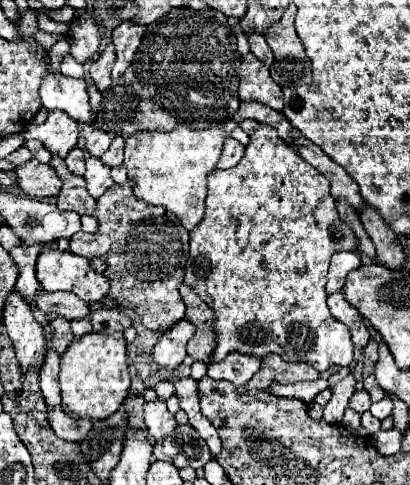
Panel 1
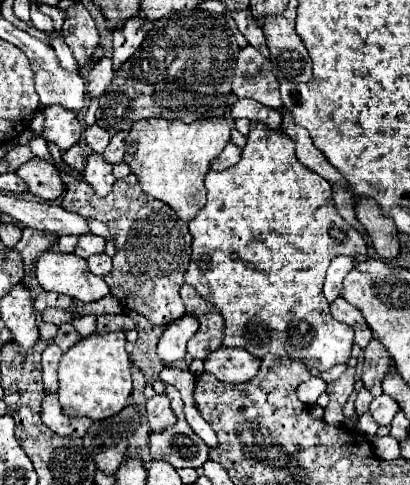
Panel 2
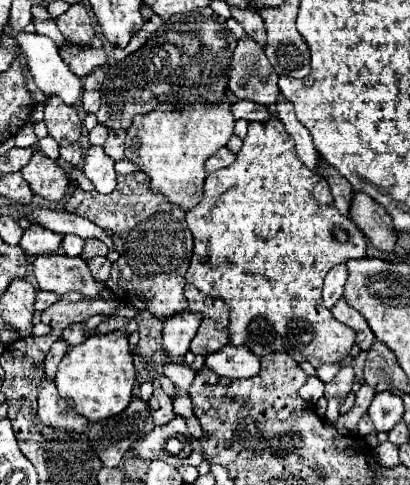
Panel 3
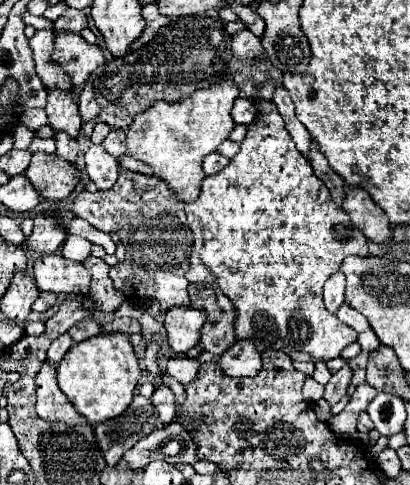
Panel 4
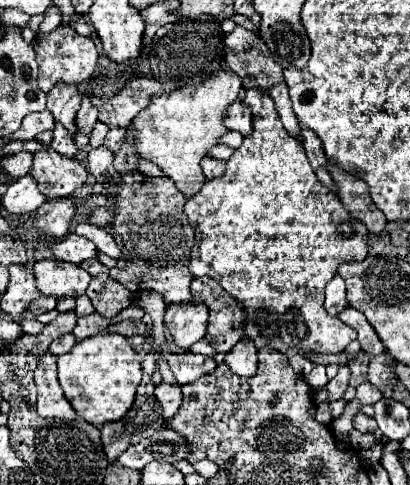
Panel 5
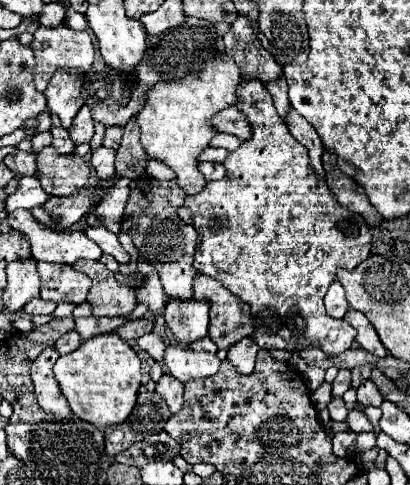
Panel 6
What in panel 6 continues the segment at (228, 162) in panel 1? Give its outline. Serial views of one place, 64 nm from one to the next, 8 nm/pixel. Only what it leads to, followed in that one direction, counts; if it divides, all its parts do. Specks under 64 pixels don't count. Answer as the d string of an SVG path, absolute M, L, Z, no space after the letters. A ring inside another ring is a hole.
M200 162L198 164L198 170L204 174L204 178L210 182L210 180L220 180L226 170L224 170L224 164L216 164L216 162Z

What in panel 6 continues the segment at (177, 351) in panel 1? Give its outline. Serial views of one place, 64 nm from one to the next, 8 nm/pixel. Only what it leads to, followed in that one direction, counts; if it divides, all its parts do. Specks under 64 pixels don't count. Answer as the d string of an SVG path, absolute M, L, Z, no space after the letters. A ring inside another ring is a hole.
M168 298L164 318L178 344L188 346L208 334L208 310L210 304L206 300Z

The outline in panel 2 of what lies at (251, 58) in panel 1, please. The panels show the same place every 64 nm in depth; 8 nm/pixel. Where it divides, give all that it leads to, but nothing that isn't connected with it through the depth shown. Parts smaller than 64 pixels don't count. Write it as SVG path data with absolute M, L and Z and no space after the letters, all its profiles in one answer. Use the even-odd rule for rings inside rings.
M246 46L236 56L236 74L232 80L232 92L238 98L252 98L268 108L280 110L280 90L278 80L272 74L272 64L260 50Z

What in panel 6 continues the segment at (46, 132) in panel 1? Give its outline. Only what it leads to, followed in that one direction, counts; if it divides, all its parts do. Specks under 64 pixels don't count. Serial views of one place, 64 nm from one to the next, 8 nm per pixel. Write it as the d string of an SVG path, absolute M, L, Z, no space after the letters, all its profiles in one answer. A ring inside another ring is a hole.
M56 70L48 82L48 88L44 90L48 110L62 120L64 128L72 126L74 116L84 106L84 98L80 92L84 76L86 74L80 70Z

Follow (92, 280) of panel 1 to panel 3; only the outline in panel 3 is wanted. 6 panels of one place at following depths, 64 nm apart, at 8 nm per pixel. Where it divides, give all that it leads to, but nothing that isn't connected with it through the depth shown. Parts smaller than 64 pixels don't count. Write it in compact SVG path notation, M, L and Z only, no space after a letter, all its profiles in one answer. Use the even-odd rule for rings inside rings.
M64 254L38 256L34 260L34 276L40 290L64 294L82 292L86 296L98 296L104 288L92 280L88 266L82 258L56 258Z

